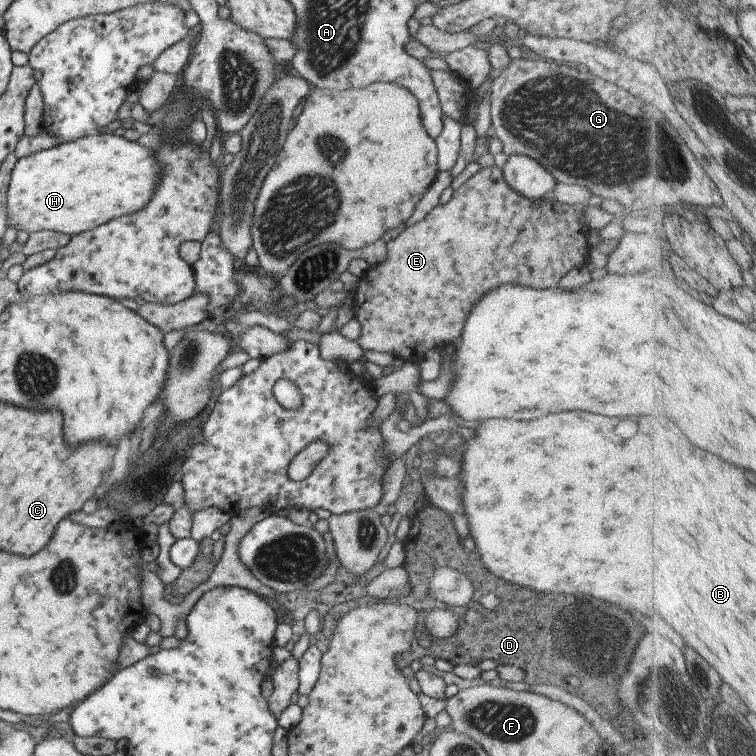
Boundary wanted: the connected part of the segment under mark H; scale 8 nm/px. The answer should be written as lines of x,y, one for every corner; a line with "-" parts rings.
112,133
82,136
16,160
4,192
5,218
15,232
55,231
71,236
145,206
159,175
160,167
152,157
151,149
141,148
133,141

